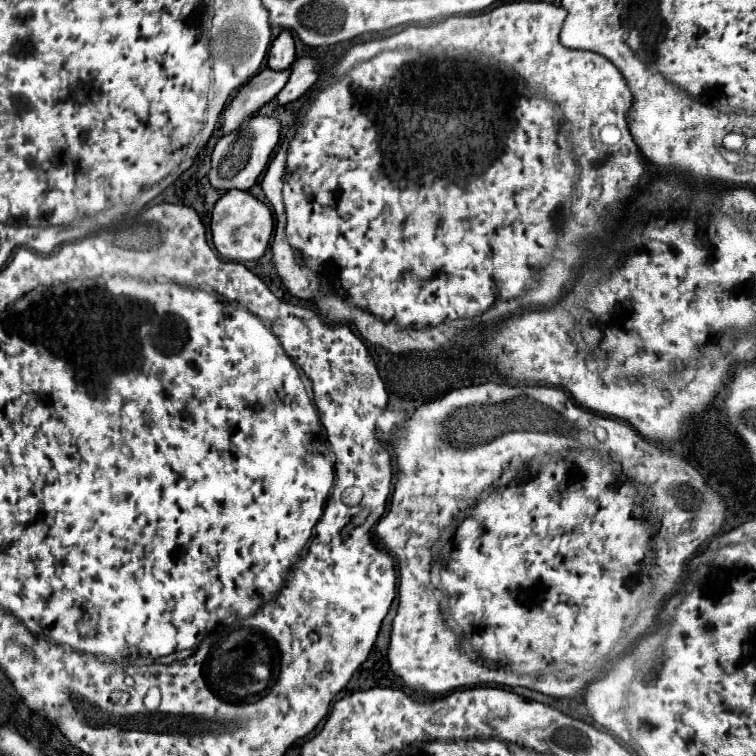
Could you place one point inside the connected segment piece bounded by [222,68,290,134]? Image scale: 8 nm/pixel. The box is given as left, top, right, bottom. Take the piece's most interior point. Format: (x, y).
(263, 87)

